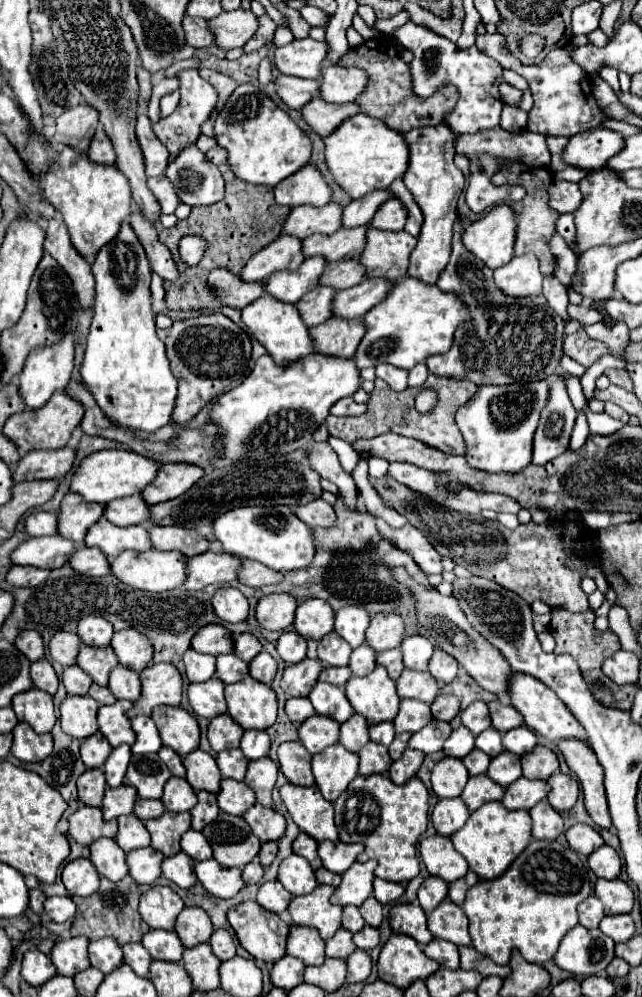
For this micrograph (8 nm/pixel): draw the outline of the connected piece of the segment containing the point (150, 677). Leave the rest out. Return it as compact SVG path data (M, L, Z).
M150 664L140 672L142 694L126 712L128 718L138 714L150 716L154 706L178 706L182 698L182 678L172 664Z

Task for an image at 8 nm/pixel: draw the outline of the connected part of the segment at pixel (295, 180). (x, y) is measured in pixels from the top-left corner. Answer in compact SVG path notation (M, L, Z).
M308 162L296 174L284 178L284 182L274 188L274 196L278 204L290 208L302 204L324 206L332 198L332 188L328 186L324 174L312 162Z

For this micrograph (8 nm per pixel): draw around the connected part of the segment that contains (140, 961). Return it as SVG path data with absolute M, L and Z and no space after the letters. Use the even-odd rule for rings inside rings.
M128 942L122 946L124 950L124 962L138 974L138 976L148 976L148 968L150 968L150 954L148 950L140 944L140 942Z

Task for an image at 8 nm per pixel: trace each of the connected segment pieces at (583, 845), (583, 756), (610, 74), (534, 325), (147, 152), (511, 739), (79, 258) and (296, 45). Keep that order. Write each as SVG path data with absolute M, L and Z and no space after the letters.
M574 824L572 828L566 830L566 840L572 850L576 850L578 854L584 854L584 856L592 854L594 850L598 850L604 844L600 832L590 824Z
M576 740L558 742L558 748L564 754L568 768L580 780L584 792L584 804L590 818L598 828L612 830L612 818L604 792L604 772L596 754L584 742L576 742Z
M603 67L599 72L599 76L610 84L616 93L620 92L618 73L619 72L616 69L609 67Z
M462 218L454 224L452 256L440 272L436 286L444 292L458 292L472 310L472 322L460 326L448 354L426 360L428 370L436 376L470 380L476 386L530 382L552 376L562 356L562 318L548 306L544 296L504 298L504 294L494 288L492 270L480 258L472 256L460 242L460 230L466 230Z
M146 114L138 116L136 136L138 136L140 148L144 152L146 176L160 176L160 174L164 174L164 170L168 166L168 148L156 138L156 134L152 130L152 122L148 120Z
M518 726L518 728L502 734L502 746L504 746L504 750L508 750L512 754L522 756L536 746L536 734L532 730L528 730L526 726Z
M60 214L48 224L46 230L46 242L44 250L56 258L56 262L66 270L66 274L72 278L78 302L84 310L92 310L94 306L94 278L90 272L90 264L86 258L72 246L68 230L64 226L64 220Z
M294 40L276 48L276 68L282 74L298 78L318 78L328 58L328 44L316 40Z

